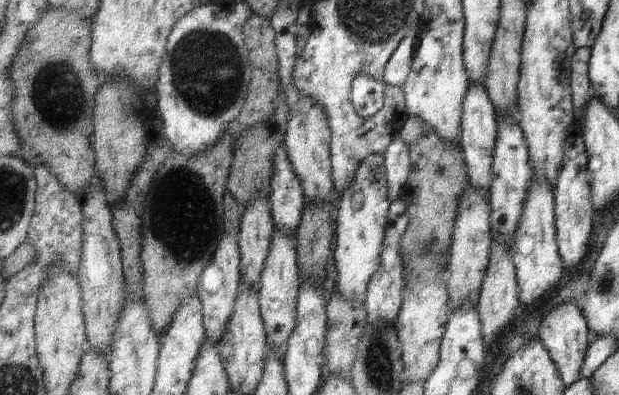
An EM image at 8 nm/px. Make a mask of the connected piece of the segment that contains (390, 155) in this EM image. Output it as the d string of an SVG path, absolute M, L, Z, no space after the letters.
M396 143L383 154L387 179L389 182L389 196L396 201L402 196L404 185L408 183L412 163L410 149L405 143Z

